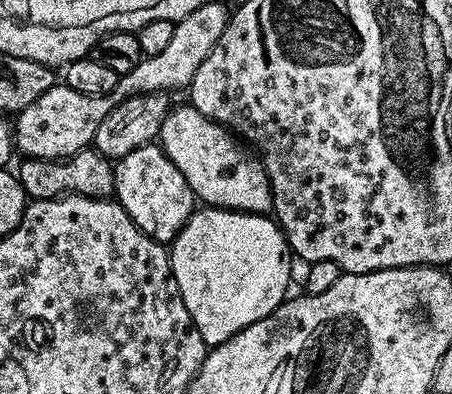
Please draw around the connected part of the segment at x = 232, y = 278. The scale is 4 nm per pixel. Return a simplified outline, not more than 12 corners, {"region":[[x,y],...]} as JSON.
{"region":[[203,206],[168,250],[207,348],[287,298],[269,214]]}

